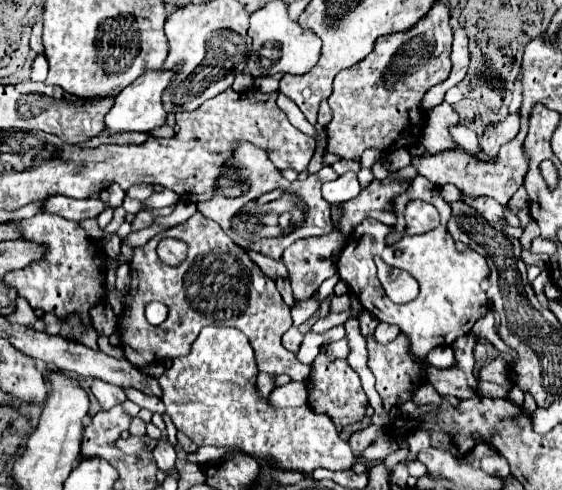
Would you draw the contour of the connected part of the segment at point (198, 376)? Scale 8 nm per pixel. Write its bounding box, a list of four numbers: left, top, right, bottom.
[158,327,396,471]

